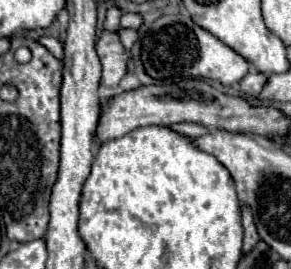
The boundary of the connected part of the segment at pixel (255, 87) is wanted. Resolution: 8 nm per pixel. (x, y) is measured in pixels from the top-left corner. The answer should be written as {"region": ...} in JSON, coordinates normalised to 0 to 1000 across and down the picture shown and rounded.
{"region":[[[887,264],[852,271],[852,279],[825,301],[825,338],[832,338],[838,353],[887,353],[887,346],[900,338],[900,316],[914,316],[914,301],[921,301],[921,286],[914,286],[907,271],[887,271]]]}

